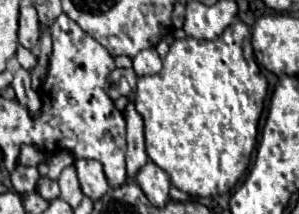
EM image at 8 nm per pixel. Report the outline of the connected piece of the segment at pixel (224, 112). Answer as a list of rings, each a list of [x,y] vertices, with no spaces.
[[[232,22],[216,40],[184,38],[174,40],[164,56],[164,68],[156,76],[138,78],[134,90],[134,104],[144,120],[146,154],[148,158],[168,172],[172,184],[190,196],[220,196],[230,192],[242,178],[250,164],[250,154],[256,146],[258,120],[264,108],[268,82],[260,70],[250,70],[244,58],[242,42],[250,36],[244,22]]]

